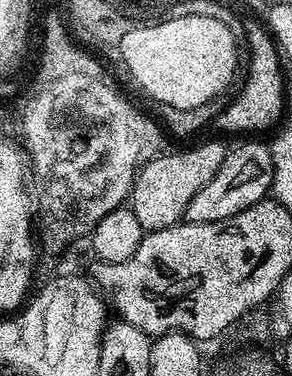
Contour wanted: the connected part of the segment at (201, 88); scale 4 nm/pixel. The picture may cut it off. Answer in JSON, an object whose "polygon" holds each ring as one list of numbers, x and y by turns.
{"polygon":[[185,16,184,19,169,20,167,23,161,23,158,20,152,21,152,26,141,26,135,24,131,31,125,33,125,38,120,40,117,50,123,53,123,62,127,65,129,73,135,77,135,82,148,94,149,97,155,98,158,104,173,104,173,108,197,108,209,100,213,100,217,95,224,93,232,85,232,78,235,72,235,50,237,39,229,32,229,28,221,24,218,20,208,18,208,16]]}

